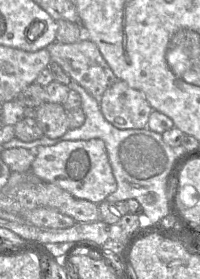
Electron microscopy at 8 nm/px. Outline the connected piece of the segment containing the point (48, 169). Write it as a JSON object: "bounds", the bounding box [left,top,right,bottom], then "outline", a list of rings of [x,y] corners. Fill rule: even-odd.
{"bounds":[31,140,117,204],"outline":[[[63,140],[51,146],[35,149],[31,172],[45,182],[53,183],[76,198],[99,204],[117,189],[103,140]]]}

